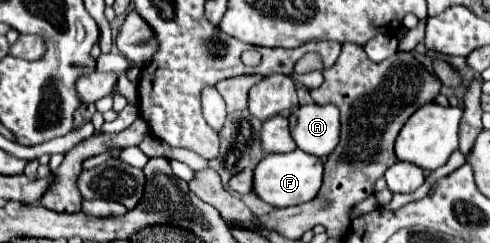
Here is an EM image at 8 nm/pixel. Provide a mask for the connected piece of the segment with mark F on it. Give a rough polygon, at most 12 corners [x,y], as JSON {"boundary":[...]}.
{"boundary":[[296,148],[254,168],[252,192],[274,208],[312,200],[322,160]]}

